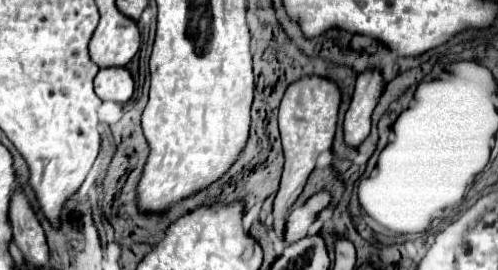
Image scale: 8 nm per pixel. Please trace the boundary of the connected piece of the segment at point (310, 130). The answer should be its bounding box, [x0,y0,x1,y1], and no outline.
[274,76,340,238]

